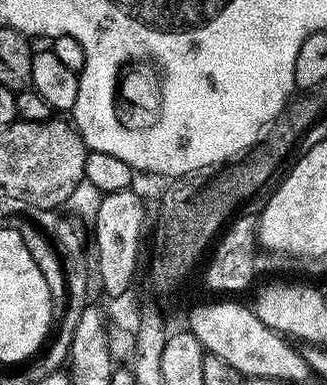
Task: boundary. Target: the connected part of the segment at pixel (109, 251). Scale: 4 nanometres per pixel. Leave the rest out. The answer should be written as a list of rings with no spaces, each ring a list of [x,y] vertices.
[[[133,187],[105,193],[94,212],[94,252],[98,255],[98,280],[110,296],[122,296],[134,282],[142,227],[146,224],[146,204]]]

